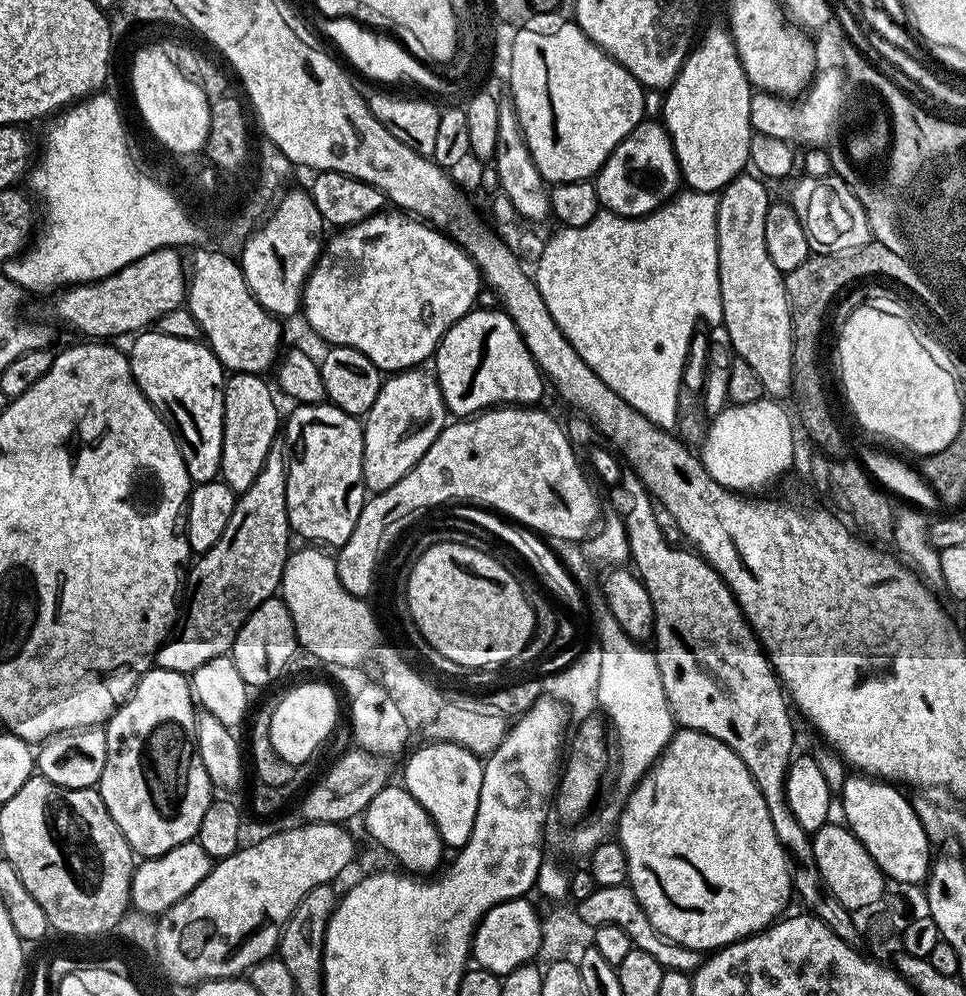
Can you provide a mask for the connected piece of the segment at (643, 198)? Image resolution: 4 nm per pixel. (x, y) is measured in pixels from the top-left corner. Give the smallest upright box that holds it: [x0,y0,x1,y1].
[594,119,682,216]

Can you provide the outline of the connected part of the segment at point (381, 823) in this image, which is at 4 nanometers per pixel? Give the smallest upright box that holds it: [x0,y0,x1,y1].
[364,784,446,874]

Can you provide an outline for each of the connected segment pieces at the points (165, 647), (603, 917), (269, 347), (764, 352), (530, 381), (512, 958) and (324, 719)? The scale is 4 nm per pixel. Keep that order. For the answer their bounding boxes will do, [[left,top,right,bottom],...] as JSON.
[[154,440,292,676],[578,884,701,974],[186,250,282,374],[716,174,792,398],[434,307,546,418],[470,898,541,977],[270,680,336,766]]

